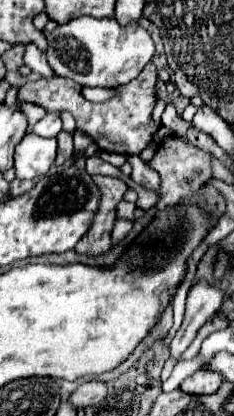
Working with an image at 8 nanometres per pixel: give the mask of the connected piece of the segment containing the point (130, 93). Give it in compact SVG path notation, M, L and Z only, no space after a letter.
M151 64L147 66L147 70L143 70L143 74L139 74L139 78L135 78L135 82L119 86L119 94L105 104L87 102L81 94L81 86L67 78L51 78L51 80L41 78L37 82L29 82L19 90L17 98L21 102L43 106L47 112L61 112L61 110L71 112L77 122L77 130L89 134L101 150L119 152L119 142L121 142L121 154L129 156L129 154L139 154L139 150L143 150L147 142L153 140L153 134L159 128L151 120L151 112L157 100L155 82L157 82L157 70Z

